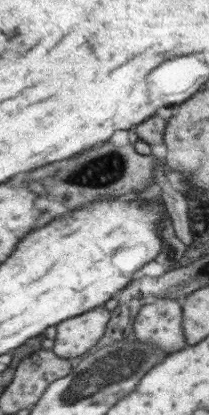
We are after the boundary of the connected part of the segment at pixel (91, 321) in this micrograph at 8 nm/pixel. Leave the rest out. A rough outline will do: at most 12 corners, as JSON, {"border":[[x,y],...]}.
{"border":[[87,310],[55,325],[58,358],[88,352],[105,334],[109,310]]}

